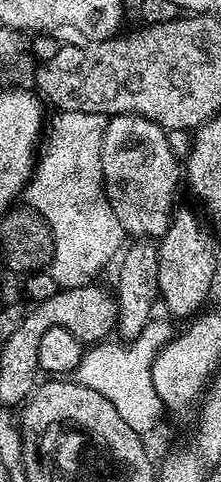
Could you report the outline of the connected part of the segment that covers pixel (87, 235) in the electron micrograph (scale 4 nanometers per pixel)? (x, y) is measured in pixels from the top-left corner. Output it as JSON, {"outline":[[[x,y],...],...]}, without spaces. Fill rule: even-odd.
{"outline":[[[63,111],[54,116],[50,123],[48,120],[47,138],[44,140],[33,178],[25,185],[23,199],[28,206],[34,207],[45,218],[51,229],[53,260],[49,262],[48,275],[54,279],[58,288],[87,287],[96,280],[93,278],[113,258],[113,262],[118,258],[127,239],[127,232],[119,225],[119,217],[115,217],[115,209],[111,209],[105,196],[101,154],[109,119],[99,113],[79,113],[78,111]]]}

